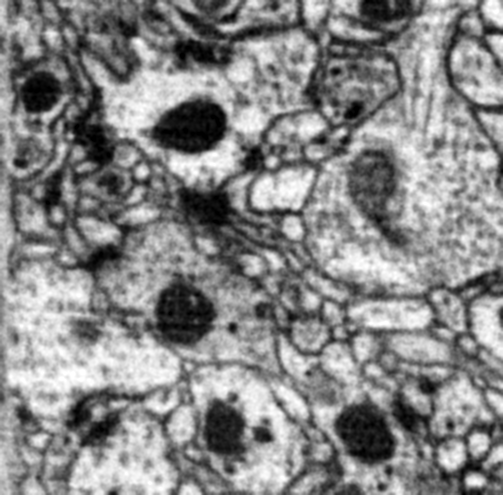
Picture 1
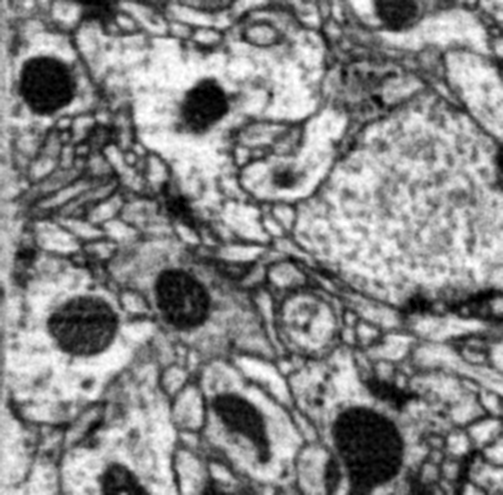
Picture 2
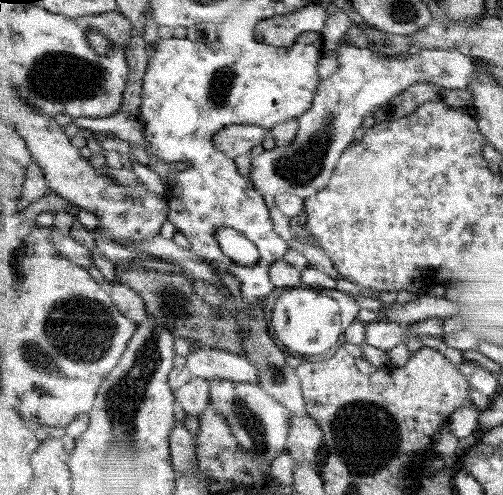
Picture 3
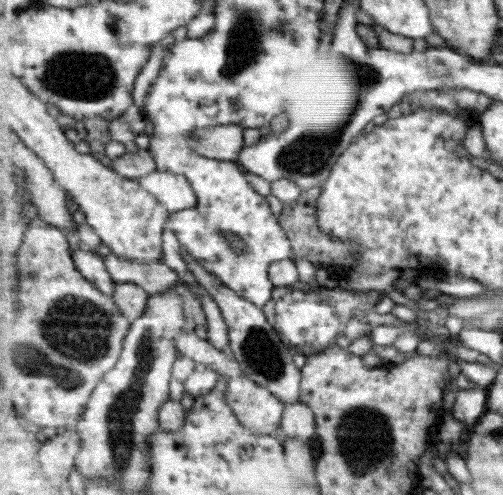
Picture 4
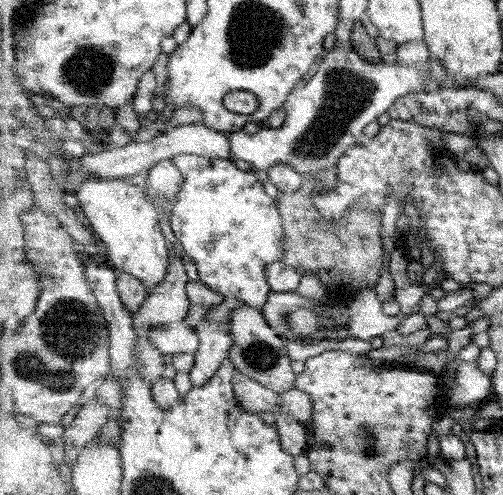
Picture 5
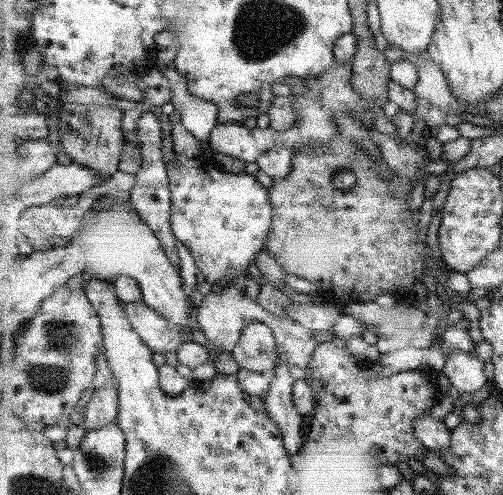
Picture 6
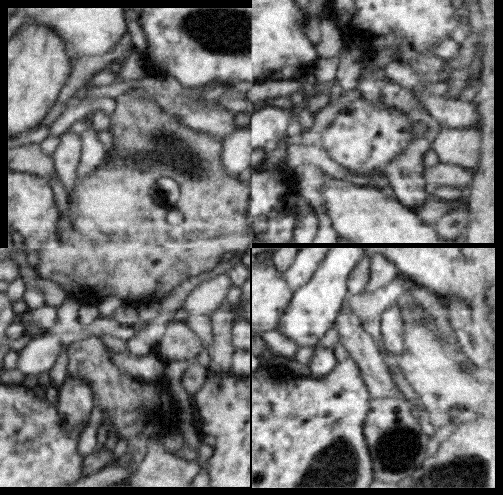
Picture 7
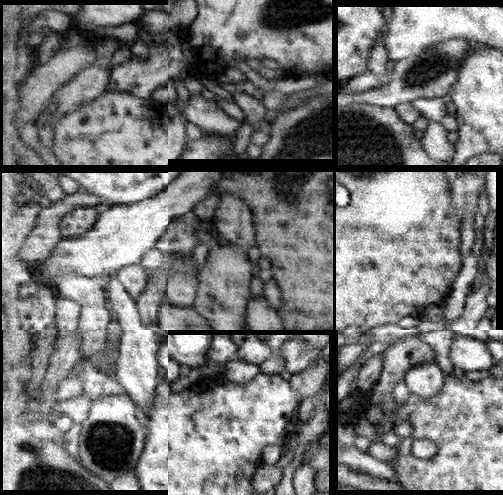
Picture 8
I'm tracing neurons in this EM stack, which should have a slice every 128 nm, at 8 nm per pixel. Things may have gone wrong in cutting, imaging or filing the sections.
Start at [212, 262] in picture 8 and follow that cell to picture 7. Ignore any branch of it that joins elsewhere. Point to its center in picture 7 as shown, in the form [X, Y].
[261, 297]

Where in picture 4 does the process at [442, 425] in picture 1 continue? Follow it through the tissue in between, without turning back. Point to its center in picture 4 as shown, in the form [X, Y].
[375, 424]

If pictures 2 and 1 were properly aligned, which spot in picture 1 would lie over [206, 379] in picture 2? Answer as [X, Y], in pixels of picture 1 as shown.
[203, 383]

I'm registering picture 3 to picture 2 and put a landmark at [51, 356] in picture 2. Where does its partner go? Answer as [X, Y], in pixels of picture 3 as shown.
[52, 358]

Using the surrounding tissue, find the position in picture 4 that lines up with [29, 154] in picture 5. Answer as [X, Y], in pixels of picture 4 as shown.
[30, 157]

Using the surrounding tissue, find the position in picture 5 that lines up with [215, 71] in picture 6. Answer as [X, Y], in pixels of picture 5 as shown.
[217, 70]

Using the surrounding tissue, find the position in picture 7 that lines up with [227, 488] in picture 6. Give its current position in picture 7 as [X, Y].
[263, 481]

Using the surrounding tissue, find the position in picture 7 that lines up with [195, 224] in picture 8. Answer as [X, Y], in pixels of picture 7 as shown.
[292, 209]

